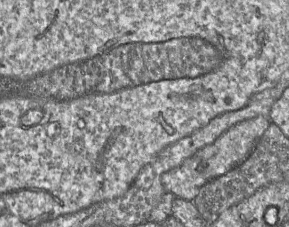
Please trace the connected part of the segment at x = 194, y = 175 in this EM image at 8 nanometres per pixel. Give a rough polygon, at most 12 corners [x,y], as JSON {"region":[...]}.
{"region":[[270,123],[232,126],[180,166],[165,191],[193,202],[202,186],[244,162]]}

